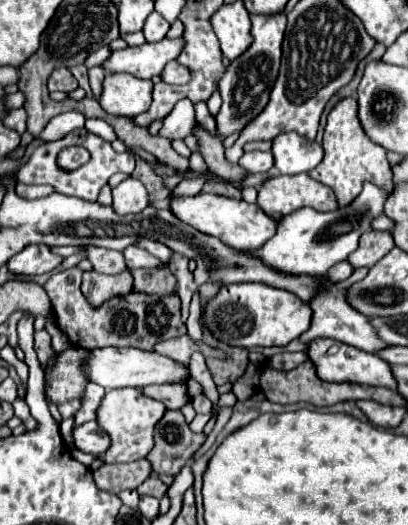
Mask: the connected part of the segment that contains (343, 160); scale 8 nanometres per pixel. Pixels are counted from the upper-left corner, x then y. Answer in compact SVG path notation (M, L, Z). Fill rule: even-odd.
M342 98L340 102L336 102L336 106L330 110L328 114L328 122L324 128L324 160L310 170L310 176L326 186L330 186L338 198L340 206L350 204L362 190L362 182L370 180L374 184L384 186L386 190L392 188L392 172L390 172L390 162L386 158L386 150L378 144L374 144L366 132L362 132L362 126L358 124L358 104L356 100L350 98Z

